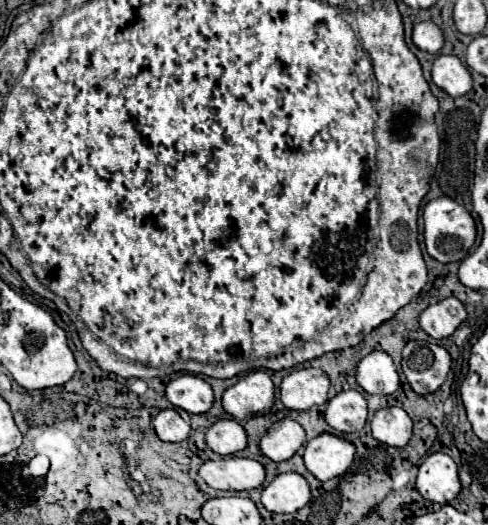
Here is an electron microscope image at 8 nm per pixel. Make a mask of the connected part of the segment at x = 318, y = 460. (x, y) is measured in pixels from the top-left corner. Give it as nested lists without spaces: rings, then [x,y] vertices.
[[[323,433],[307,443],[303,459],[305,467],[319,481],[329,481],[347,471],[347,467],[353,461],[353,455],[355,455],[353,443],[339,439],[331,433]]]

